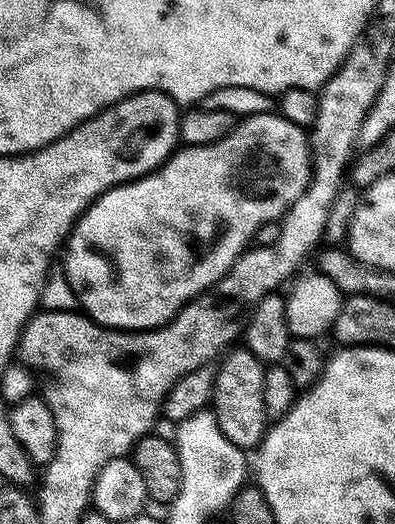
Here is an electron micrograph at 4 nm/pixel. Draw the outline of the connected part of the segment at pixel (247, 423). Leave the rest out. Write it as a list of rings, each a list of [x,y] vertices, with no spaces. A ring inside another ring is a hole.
[[[236,347],[215,365],[210,411],[215,414],[222,434],[226,434],[226,438],[230,438],[234,446],[255,450],[259,448],[264,440],[264,433],[270,427],[266,406],[262,406],[262,378],[265,365],[260,363],[257,356],[250,354],[247,348]]]

